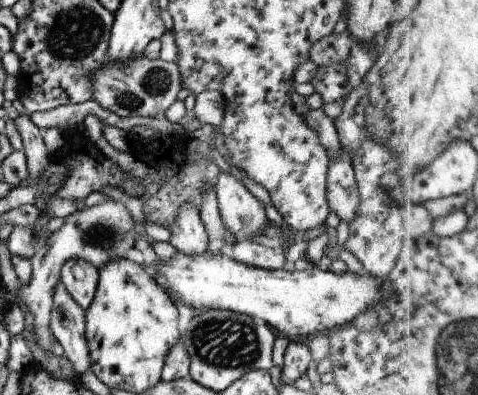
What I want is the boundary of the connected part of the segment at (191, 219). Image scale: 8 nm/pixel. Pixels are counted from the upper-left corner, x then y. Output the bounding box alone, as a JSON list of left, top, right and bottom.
[167,204,206,258]

